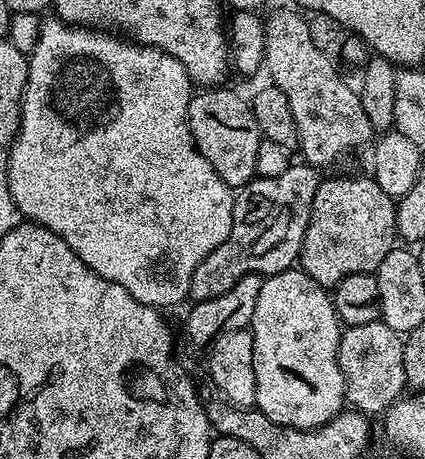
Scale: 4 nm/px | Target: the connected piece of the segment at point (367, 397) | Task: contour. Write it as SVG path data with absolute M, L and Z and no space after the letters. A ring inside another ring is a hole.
M380 319L348 326L342 332L337 358L345 375L345 396L356 412L384 414L406 392L402 334L391 331Z

